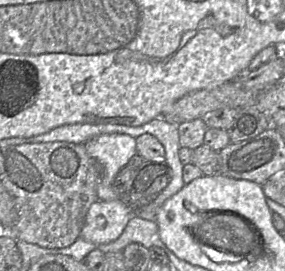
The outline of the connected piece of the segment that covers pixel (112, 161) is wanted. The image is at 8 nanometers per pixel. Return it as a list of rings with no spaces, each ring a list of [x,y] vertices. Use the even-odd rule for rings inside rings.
[[[102,134],[84,145],[87,153],[103,167],[103,175],[97,187],[98,199],[120,199],[113,182],[120,169],[137,153],[136,139],[127,134]]]

